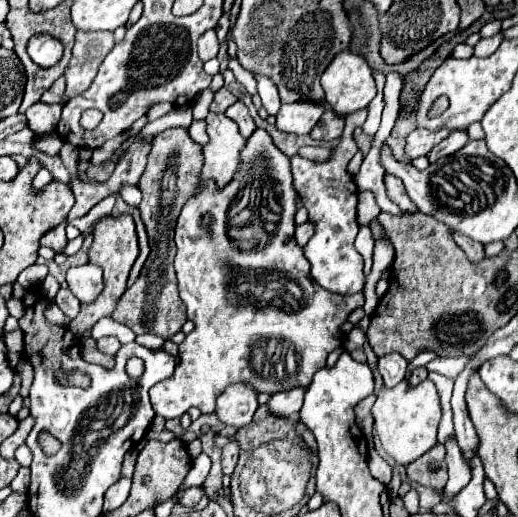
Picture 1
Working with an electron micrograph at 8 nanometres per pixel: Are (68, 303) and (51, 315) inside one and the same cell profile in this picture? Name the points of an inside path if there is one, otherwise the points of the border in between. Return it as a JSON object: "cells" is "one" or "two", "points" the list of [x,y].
{"cells":"two","points":[[53,301],[59,306],[61,311],[63,311],[63,313],[71,320]]}

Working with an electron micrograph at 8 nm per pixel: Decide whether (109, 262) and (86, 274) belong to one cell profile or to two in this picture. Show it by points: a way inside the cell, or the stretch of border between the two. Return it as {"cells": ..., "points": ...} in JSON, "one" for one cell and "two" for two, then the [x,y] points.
{"cells":"two","points":[[82,304],[93,303],[104,289],[103,270],[98,265],[88,262]]}

